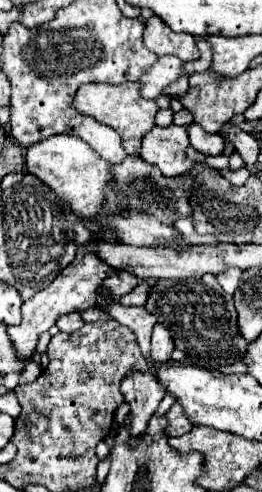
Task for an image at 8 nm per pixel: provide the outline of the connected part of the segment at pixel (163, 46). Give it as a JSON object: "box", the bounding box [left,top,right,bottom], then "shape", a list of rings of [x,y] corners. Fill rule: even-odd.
{"box":[144,16,198,62],"shape":[[[152,16],[146,20],[144,44],[148,50],[152,50],[158,56],[174,54],[184,62],[196,60],[198,56],[196,46],[194,46],[194,36],[172,32],[158,16]]]}

